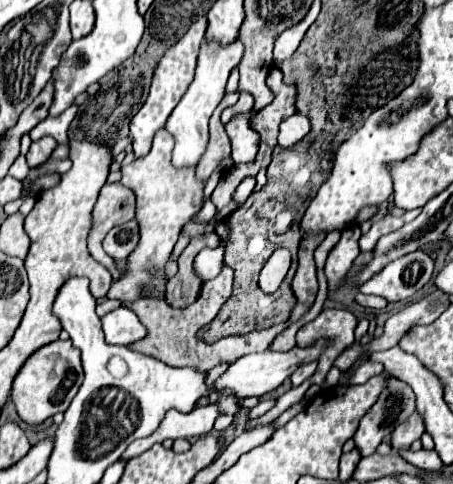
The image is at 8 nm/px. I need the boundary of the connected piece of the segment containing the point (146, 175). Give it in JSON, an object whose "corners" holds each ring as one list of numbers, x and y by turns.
{"corners":[[157,130,153,136,153,144,151,150,137,158,135,162,131,162,129,166,123,166,123,178,121,184,131,188,137,196,137,222,139,222,139,232,141,232,141,240,139,246,131,252,131,256,127,258,127,266,125,266,125,276,121,280,117,280,107,298,117,298,117,300,139,300,141,298,141,284,151,284,155,288,165,288,165,280,151,276,149,270,151,268,163,268,163,264,167,262,167,258,173,252,173,246,183,230,183,226,201,210,203,206,203,188,205,182,195,178,195,166,187,166,187,168,175,168,171,164,171,152,175,146,175,138,165,130]]}

